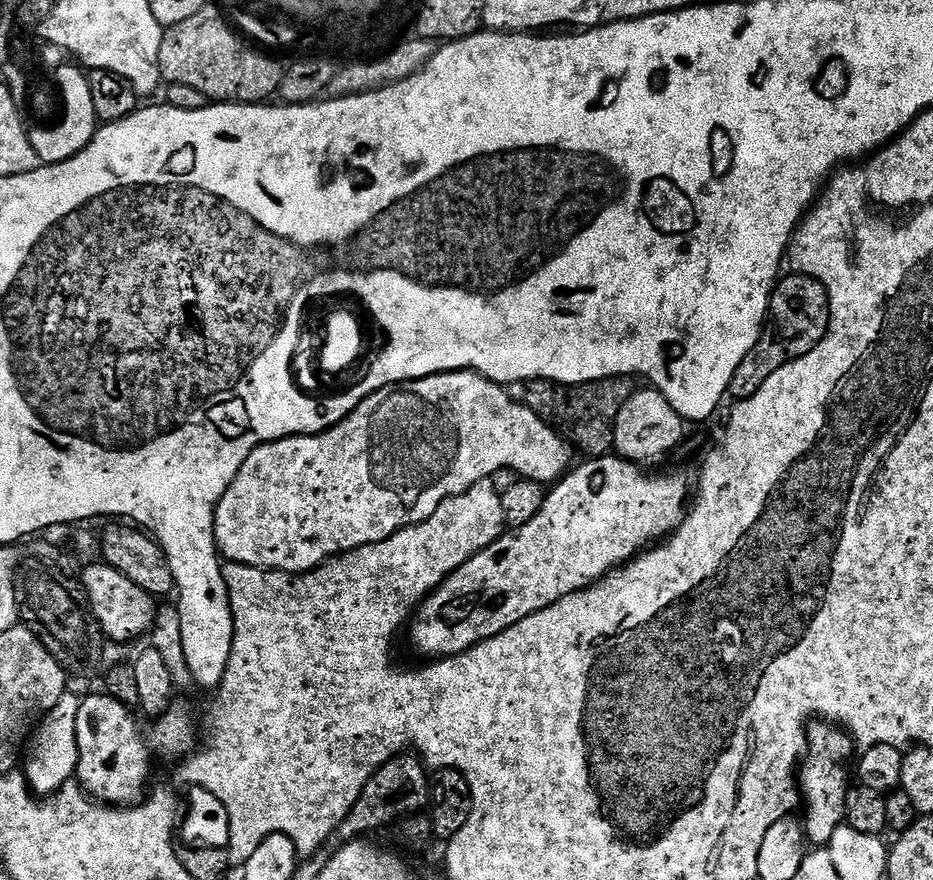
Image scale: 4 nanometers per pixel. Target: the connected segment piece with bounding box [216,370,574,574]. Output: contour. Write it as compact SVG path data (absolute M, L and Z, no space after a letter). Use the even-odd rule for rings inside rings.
M439 372L437 376L427 376L417 380L405 380L390 388L383 388L374 394L370 394L363 402L355 405L352 412L344 421L333 423L331 428L325 428L323 432L315 436L288 436L284 440L273 440L270 444L258 446L242 462L242 470L230 482L226 494L216 503L216 547L225 561L234 564L249 564L255 568L275 570L277 572L311 572L313 568L319 568L325 560L338 556L342 552L352 552L374 542L382 542L393 536L395 532L401 532L415 524L421 524L426 518L438 510L438 506L449 496L461 496L466 490L470 490L475 484L492 477L496 470L508 467L526 480L533 480L545 486L557 483L573 467L574 449L560 433L556 432L534 410L530 410L523 402L515 404L507 387L498 385L492 380L487 380L479 372Z

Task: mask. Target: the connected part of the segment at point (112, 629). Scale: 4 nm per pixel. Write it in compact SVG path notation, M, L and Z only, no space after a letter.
M97 562L90 565L84 573L79 573L78 579L92 603L94 618L109 641L127 645L130 640L136 640L151 630L152 623L156 620L157 601L146 594L142 586L134 586L126 574L114 570L106 563Z

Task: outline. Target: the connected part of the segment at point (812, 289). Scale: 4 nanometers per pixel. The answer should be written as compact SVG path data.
M795 274L786 276L772 289L772 300L768 304L768 314L760 343L752 351L752 355L744 359L742 366L734 370L734 378L728 387L733 401L748 400L754 394L758 394L758 390L762 390L766 378L770 378L774 370L782 370L782 366L810 354L828 332L830 322L828 291L809 276Z

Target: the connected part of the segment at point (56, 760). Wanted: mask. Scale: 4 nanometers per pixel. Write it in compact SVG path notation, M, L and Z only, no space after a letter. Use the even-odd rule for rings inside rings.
M65 692L62 698L58 698L58 706L46 713L43 720L36 725L30 739L26 744L26 751L22 756L22 771L24 779L28 781L28 787L37 797L51 796L59 792L60 787L68 780L73 779L78 766L78 710L80 709L81 697L70 692Z

